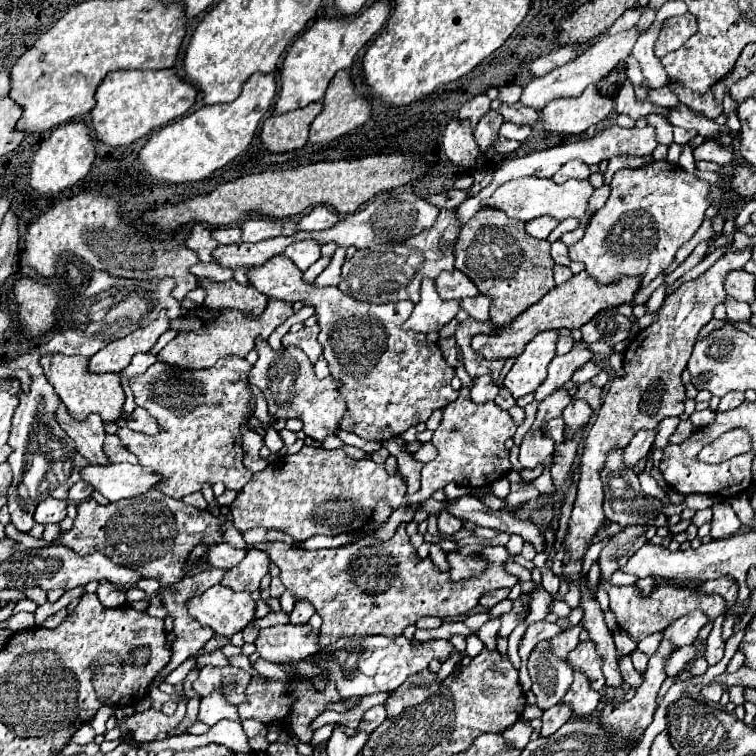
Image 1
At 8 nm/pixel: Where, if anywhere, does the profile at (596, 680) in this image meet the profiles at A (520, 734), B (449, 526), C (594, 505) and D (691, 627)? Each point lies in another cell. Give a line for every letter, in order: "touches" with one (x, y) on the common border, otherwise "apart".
A: apart
B: apart
C: touches (601, 660)
D: apart

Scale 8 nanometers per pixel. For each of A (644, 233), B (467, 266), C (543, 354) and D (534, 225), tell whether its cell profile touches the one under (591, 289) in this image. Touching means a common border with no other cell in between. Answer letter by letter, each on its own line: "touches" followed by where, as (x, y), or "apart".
A: touches (613, 282)
B: touches (527, 308)
C: touches (534, 336)
D: apart

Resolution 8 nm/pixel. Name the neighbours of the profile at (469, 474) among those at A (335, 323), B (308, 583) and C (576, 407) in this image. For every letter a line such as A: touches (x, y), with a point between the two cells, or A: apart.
A: touches (453, 400)
B: touches (392, 535)
C: apart

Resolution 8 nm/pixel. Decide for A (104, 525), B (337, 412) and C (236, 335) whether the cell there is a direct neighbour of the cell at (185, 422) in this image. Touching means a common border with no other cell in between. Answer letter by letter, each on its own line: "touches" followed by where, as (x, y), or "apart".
A: touches (167, 494)
B: touches (248, 373)
C: touches (199, 369)

